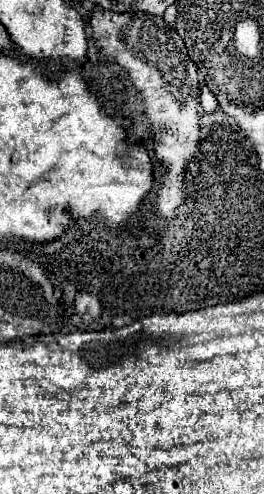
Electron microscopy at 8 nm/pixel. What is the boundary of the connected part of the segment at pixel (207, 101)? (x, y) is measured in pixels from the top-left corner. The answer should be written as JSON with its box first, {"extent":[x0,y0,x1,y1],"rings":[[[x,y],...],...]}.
{"extent":[198,78,219,114],"rings":[[[202,78],[199,79],[199,82],[200,82],[199,86],[200,95],[198,99],[201,100],[200,104],[205,114],[212,114],[213,110],[219,109],[218,101],[215,95],[210,91],[208,86],[204,83],[204,80]]]}

